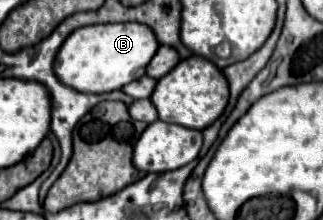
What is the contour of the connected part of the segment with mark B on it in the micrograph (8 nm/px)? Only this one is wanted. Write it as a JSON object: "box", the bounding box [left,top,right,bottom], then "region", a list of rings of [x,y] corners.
{"box":[55,24,159,94],"region":[[[95,24],[83,26],[67,36],[55,58],[55,74],[73,90],[85,94],[105,94],[121,90],[127,82],[139,80],[145,74],[149,60],[155,56],[159,42],[153,30],[145,24]]]}

